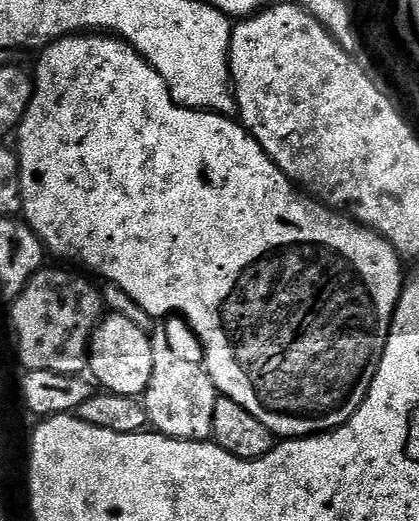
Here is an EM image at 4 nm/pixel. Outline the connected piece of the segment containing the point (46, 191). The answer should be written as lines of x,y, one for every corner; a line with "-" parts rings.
62,37
41,50
39,57
42,58
38,66
32,69
32,92
26,115
16,130
16,152
24,220
41,239
43,246
66,261
82,260
92,272
103,277
103,282
126,292
151,319
166,317
169,313
186,317
191,331
202,344
206,374
219,394
240,403
244,411
256,415
256,419
260,419
275,438
312,437
315,433
338,429
352,419
360,403
364,403
374,372
378,370
378,360
382,358
386,335
390,331
390,318
394,316
394,308
402,294
403,262
390,244
374,230
299,195
290,178
278,170
274,160
258,146
257,139
250,136
237,120
221,113
175,105
164,79
160,79
158,72
144,58
117,37

